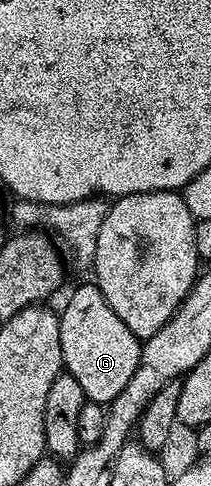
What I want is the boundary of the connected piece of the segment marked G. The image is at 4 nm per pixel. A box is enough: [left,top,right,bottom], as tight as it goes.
[60,281,141,404]

